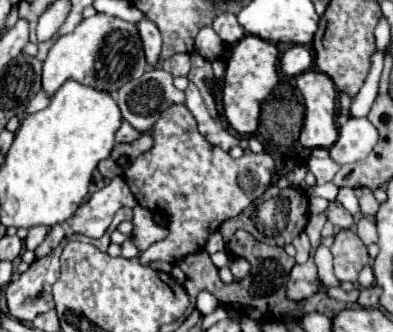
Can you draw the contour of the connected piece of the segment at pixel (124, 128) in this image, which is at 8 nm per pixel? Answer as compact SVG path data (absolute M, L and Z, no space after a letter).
M123 121L121 127L119 127L119 131L117 131L117 141L119 141L119 143L131 143L131 141L139 139L139 135L141 135L141 133L139 133L135 127L131 127L131 123Z

